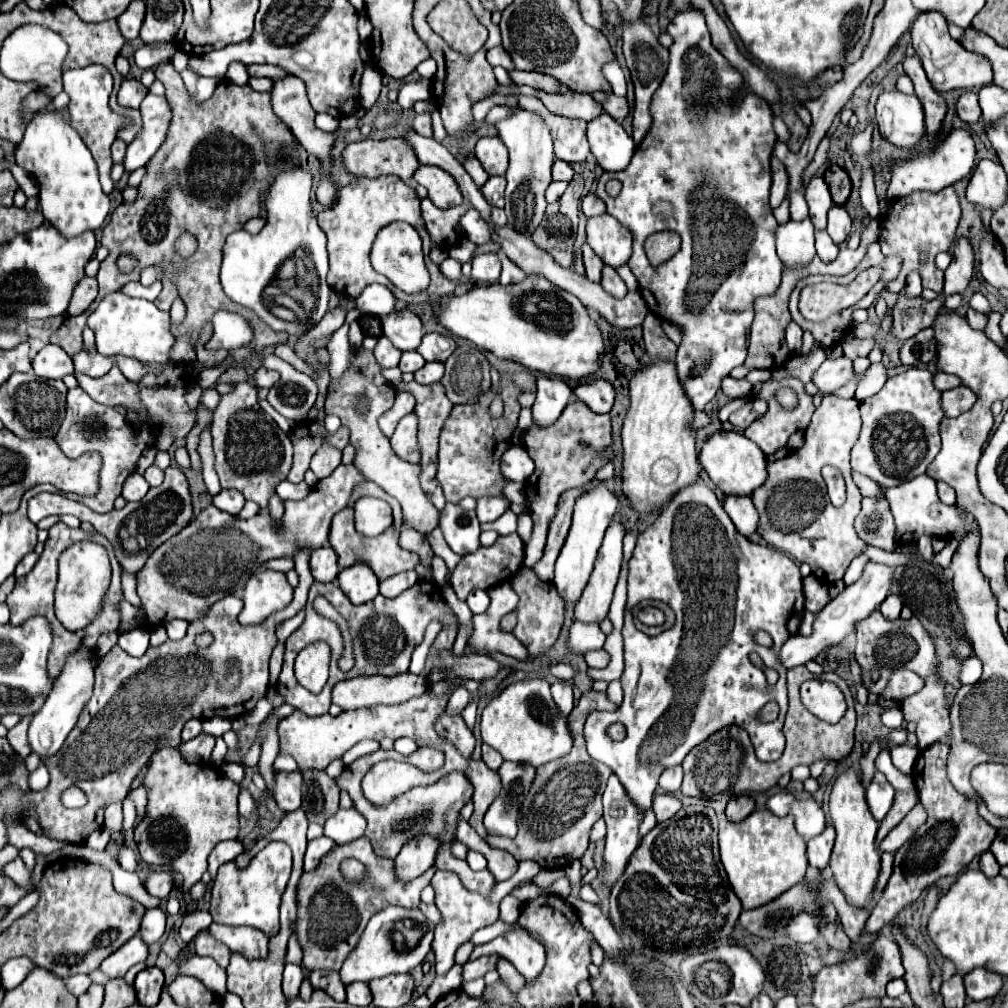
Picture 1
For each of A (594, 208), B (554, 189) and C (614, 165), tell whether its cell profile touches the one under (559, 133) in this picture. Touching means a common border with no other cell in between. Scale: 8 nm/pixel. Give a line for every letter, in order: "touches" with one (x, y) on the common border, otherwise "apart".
A: apart
B: apart
C: touches (587, 140)

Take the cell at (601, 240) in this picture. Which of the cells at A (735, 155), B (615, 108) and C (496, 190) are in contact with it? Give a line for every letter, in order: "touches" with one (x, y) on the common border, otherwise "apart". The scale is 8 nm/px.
A: touches (628, 229)
B: apart
C: apart

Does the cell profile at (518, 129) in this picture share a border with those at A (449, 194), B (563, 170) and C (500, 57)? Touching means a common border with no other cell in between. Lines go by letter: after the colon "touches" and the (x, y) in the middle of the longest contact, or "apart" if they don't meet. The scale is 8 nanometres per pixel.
A: apart
B: touches (551, 171)
C: apart

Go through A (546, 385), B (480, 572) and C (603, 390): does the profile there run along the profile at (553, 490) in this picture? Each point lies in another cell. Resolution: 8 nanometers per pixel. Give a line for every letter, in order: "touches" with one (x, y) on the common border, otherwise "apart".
A: touches (551, 423)
B: touches (523, 555)
C: touches (590, 407)

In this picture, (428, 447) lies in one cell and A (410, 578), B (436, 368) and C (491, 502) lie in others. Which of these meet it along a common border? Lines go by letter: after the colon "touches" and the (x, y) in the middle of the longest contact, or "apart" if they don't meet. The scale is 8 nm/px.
A: apart
B: touches (425, 385)
C: apart

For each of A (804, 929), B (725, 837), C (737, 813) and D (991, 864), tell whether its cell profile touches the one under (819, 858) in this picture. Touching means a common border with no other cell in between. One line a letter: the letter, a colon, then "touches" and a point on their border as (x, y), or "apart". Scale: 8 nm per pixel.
A: apart
B: touches (806, 855)
C: apart
D: apart

